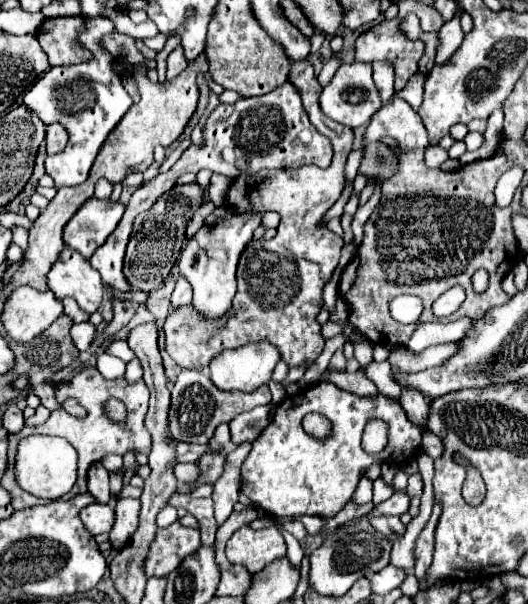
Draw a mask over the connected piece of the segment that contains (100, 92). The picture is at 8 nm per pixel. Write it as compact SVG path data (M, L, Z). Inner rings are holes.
M84 16L84 29L79 43L93 53L85 63L73 67L53 67L49 69L25 95L25 105L33 109L43 123L61 123L69 133L69 143L61 152L48 156L45 160L46 174L55 181L55 187L75 187L87 181L89 169L97 157L97 151L105 143L107 135L119 123L119 119L131 107L131 97L121 85L121 77L115 73L113 83L113 57L99 47L99 37L115 31L109 19Z

